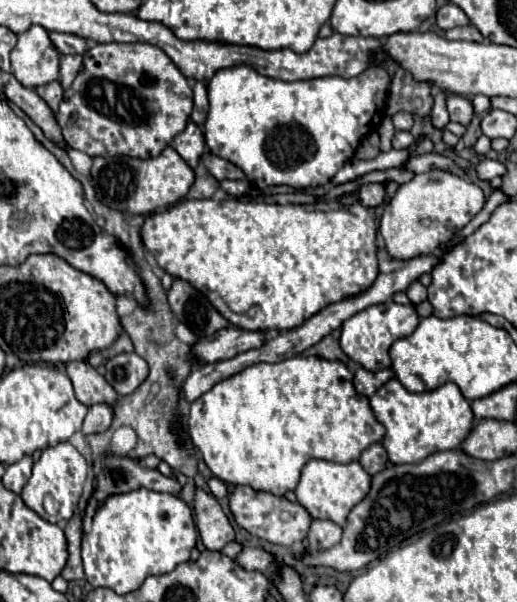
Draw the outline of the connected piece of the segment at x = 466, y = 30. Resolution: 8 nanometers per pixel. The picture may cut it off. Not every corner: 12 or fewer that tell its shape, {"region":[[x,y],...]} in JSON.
{"region":[[473,25],[445,31],[447,39],[483,43],[483,35]]}

